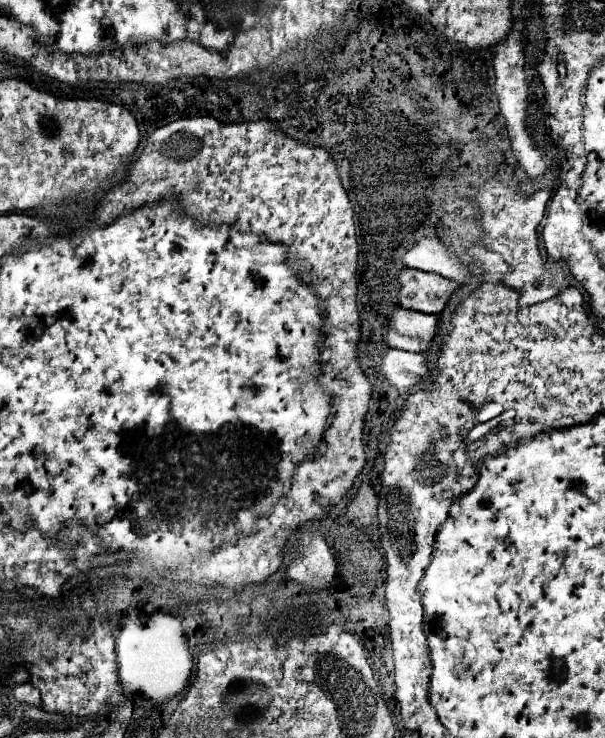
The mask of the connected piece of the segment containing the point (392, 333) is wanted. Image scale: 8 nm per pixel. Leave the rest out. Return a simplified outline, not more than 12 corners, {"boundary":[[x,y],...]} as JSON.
{"boundary":[[398,309],[386,343],[428,351],[438,333],[436,315]]}

